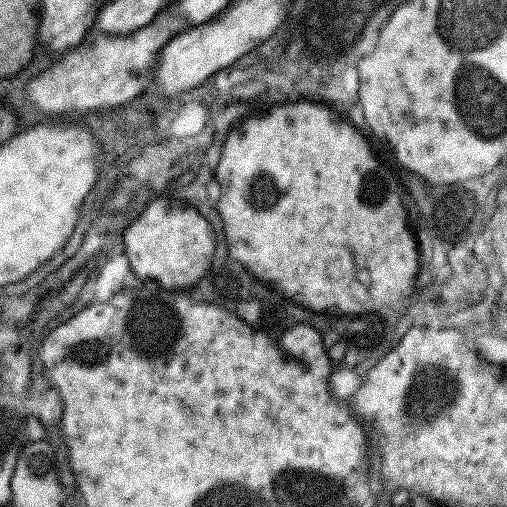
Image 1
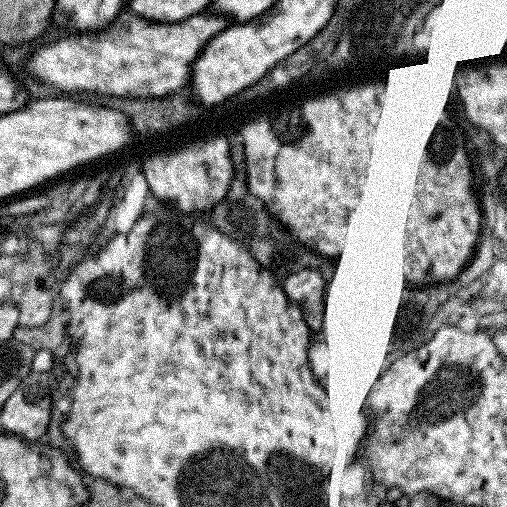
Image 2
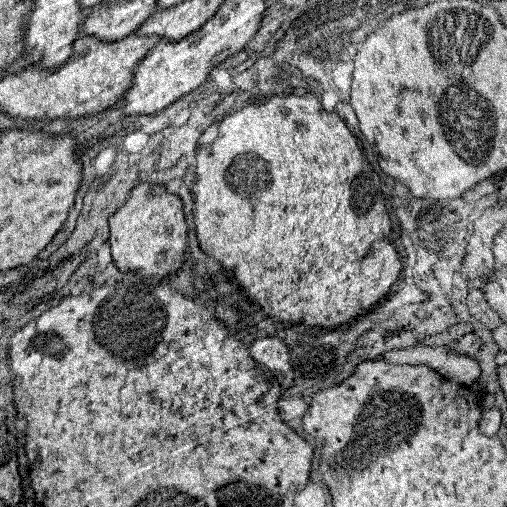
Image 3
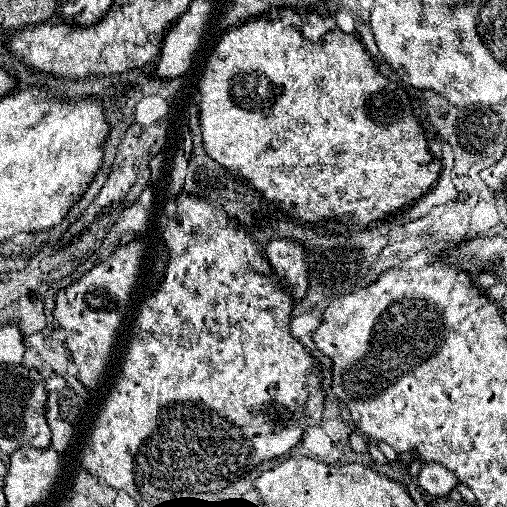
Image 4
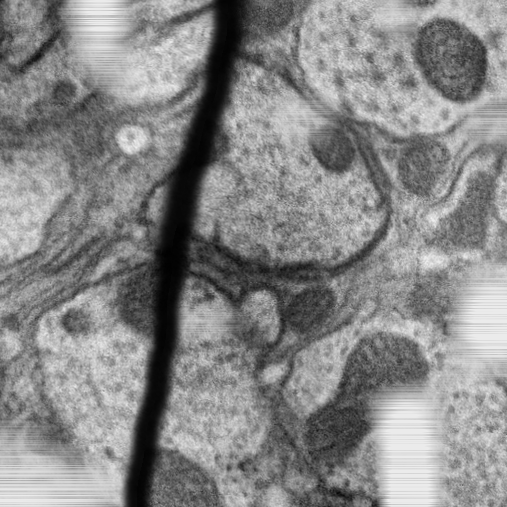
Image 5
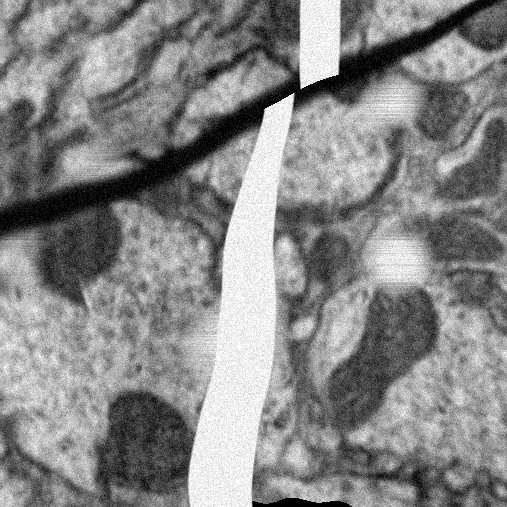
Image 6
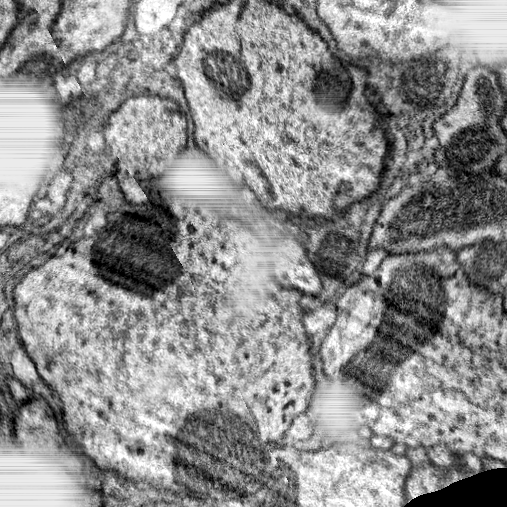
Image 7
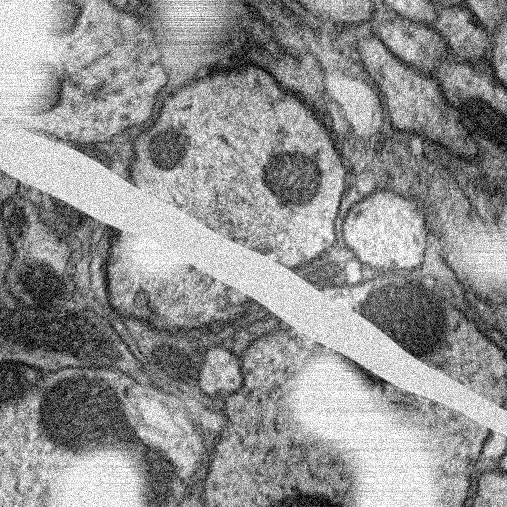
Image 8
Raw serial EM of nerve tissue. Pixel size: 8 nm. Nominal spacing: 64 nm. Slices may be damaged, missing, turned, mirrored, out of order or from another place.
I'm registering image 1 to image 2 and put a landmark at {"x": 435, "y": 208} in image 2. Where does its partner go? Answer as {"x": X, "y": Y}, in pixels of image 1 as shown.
{"x": 370, "y": 246}

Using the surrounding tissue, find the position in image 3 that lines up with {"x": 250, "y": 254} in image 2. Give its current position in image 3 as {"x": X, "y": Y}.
{"x": 217, "y": 319}

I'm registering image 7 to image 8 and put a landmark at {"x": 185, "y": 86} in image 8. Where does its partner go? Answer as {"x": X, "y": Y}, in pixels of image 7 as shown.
{"x": 303, "y": 23}

